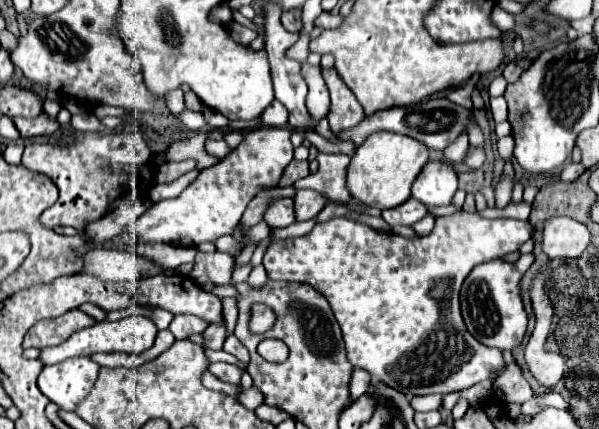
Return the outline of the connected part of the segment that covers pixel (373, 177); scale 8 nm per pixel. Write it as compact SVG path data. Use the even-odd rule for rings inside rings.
M390 131L372 133L362 145L356 147L346 173L348 191L356 201L366 207L392 209L410 199L410 187L422 167L428 163L428 147L408 135Z

